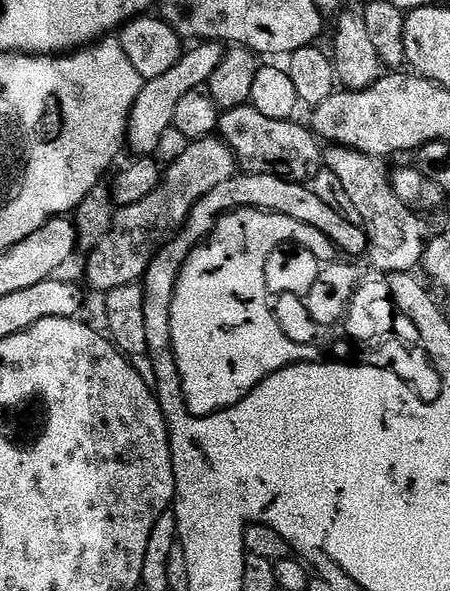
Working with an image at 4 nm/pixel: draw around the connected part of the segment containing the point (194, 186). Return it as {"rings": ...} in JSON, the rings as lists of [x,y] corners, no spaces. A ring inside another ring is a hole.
{"rings":[[[211,135],[199,141],[189,142],[187,149],[169,166],[165,166],[162,181],[152,191],[152,195],[144,195],[138,203],[123,205],[115,212],[114,222],[104,235],[104,239],[95,249],[89,250],[86,261],[86,281],[102,295],[116,287],[133,285],[141,282],[146,276],[150,260],[162,245],[198,208],[198,201],[212,191],[212,187],[220,187],[220,183],[228,183],[236,175],[234,153],[225,141]]]}

